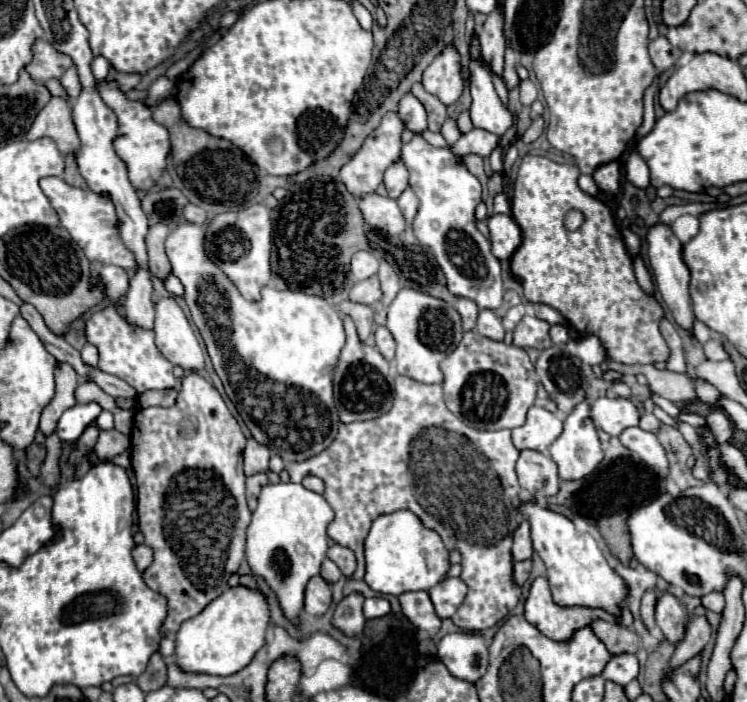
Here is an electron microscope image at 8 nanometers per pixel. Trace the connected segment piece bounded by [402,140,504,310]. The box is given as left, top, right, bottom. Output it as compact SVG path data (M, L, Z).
M410 140L408 144L404 144L402 162L406 164L406 168L410 172L410 188L416 192L416 196L420 200L418 214L412 222L414 234L420 240L420 244L434 250L436 262L440 264L440 268L446 276L446 286L448 286L450 294L456 298L470 298L472 302L476 302L478 310L500 308L502 296L504 296L504 286L502 286L502 278L500 278L500 260L490 252L490 242L486 236L480 234L480 230L476 228L476 218L474 218L474 210L476 210L478 202L482 200L480 198L482 186L480 186L478 178L468 172L468 168L462 164L462 160L458 156L452 154L450 148L434 148L426 140Z

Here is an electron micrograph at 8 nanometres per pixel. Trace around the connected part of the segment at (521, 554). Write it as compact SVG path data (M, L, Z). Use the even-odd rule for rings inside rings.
M524 520L518 530L514 532L514 544L512 544L512 558L516 562L520 560L528 560L532 556L532 540L530 540L530 526L528 522Z

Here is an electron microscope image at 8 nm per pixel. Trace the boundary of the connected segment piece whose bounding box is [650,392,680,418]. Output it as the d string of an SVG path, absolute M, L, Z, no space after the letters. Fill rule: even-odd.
M650 394L650 398L652 398L652 402L656 404L656 406L660 406L666 414L670 414L672 418L676 418L678 416L678 412L680 412L680 408L676 406L676 404L672 404L670 400L666 400L666 398L662 398L662 396L658 396L658 394Z

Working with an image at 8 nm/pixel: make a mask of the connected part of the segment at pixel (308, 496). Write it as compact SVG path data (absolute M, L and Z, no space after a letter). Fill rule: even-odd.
M266 484L258 496L258 508L252 512L252 522L246 530L246 560L254 574L266 578L292 622L298 622L298 612L304 606L306 582L320 572L320 564L326 558L326 526L332 520L334 512L322 494L302 484Z

